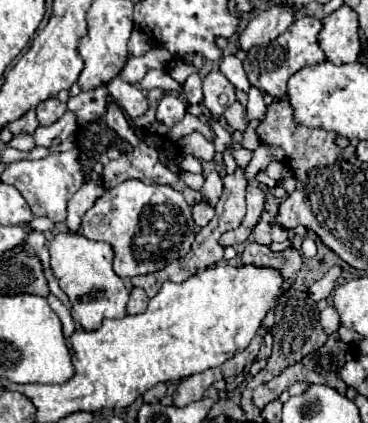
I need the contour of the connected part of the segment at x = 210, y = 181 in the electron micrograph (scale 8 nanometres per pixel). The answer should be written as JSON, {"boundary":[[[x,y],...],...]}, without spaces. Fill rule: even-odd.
{"boundary":[[[212,170],[212,172],[206,176],[206,184],[202,186],[200,194],[202,194],[202,200],[204,200],[204,202],[208,202],[210,206],[216,206],[220,194],[222,194],[222,178],[220,178],[220,174],[218,174],[216,170]]]}

